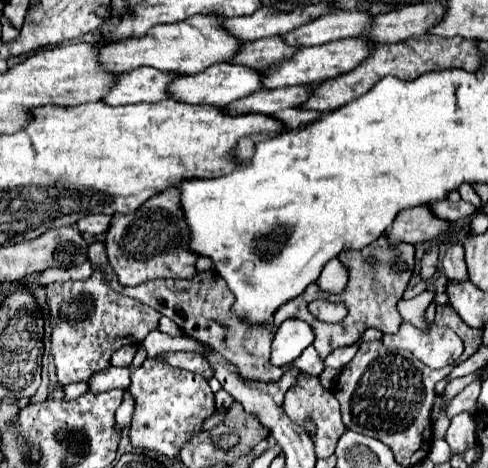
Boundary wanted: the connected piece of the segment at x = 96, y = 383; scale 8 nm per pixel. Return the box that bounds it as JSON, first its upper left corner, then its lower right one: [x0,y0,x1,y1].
[90,367,130,393]

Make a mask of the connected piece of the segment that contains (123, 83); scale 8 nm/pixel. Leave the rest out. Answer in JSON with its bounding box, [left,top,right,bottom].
[104,69,176,105]

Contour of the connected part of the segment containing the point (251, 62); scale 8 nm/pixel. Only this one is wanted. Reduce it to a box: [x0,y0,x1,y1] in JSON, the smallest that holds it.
[232,37,296,69]

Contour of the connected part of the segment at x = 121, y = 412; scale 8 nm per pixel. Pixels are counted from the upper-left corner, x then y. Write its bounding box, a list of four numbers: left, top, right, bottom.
[115,390,135,431]

